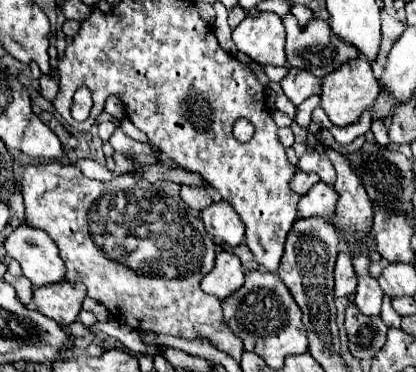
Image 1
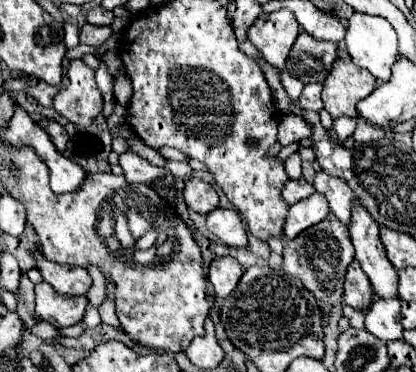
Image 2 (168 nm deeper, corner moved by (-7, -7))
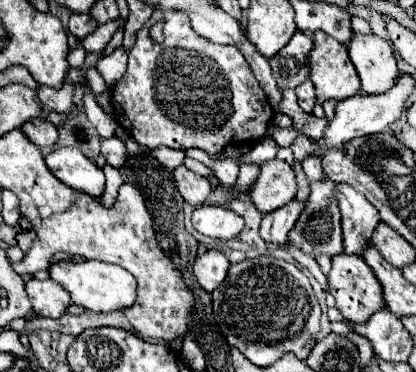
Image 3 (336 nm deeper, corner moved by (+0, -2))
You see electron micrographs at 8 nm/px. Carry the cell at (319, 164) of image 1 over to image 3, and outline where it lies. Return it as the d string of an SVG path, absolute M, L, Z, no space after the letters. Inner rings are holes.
M346 183L338 185L338 203L342 213L342 239L344 239L344 253L358 253L366 251L372 241L370 235L380 223L380 215L364 195L356 189L348 187Z

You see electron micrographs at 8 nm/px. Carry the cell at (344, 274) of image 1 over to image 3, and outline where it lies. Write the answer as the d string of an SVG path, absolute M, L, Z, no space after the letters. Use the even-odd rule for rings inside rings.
M346 253L334 255L332 269L328 273L328 285L330 293L336 299L338 311L354 323L366 323L376 311L386 307L380 291L380 281L376 279L376 275L372 275L372 269L368 267L368 263L364 263L362 255L346 255Z

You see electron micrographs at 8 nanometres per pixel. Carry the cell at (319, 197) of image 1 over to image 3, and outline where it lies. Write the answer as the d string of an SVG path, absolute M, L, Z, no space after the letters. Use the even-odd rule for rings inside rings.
M294 199L288 205L272 211L272 213L266 213L262 217L262 223L260 223L260 235L262 235L262 239L266 243L286 245L288 243L288 231L298 221L302 209L304 209L304 203L300 203L300 201Z

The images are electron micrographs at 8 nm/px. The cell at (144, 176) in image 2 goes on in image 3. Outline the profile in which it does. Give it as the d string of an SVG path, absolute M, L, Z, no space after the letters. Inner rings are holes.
M112 137L112 139L106 139L102 141L102 147L100 147L100 153L106 157L106 161L120 169L124 163L126 163L126 145L118 139L118 137Z

